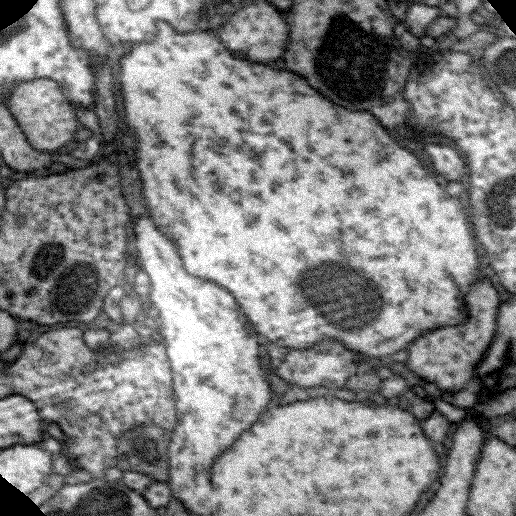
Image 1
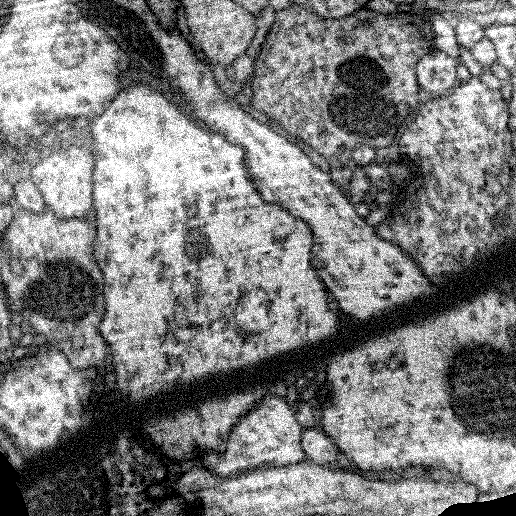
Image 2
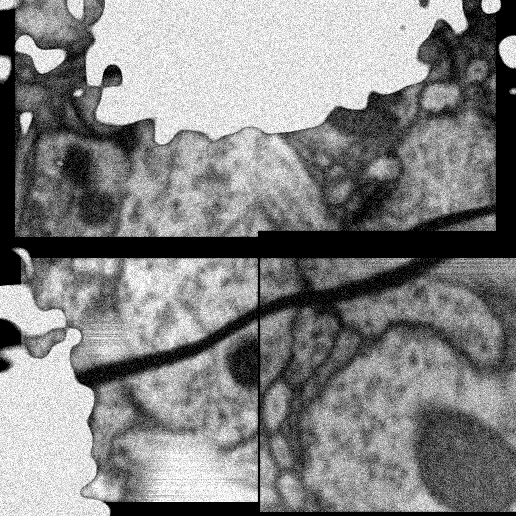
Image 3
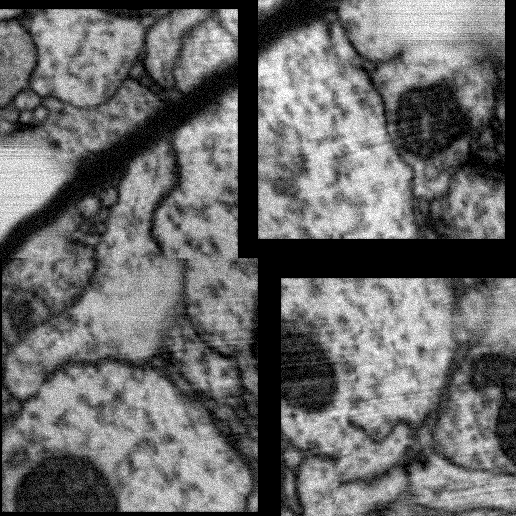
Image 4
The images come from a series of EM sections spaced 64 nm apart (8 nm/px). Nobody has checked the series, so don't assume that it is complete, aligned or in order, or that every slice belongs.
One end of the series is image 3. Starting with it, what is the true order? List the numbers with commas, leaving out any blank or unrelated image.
3, 2, 4, 1

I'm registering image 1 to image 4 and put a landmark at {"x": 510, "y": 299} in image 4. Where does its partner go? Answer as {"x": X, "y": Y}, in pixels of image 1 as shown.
{"x": 467, "y": 132}

